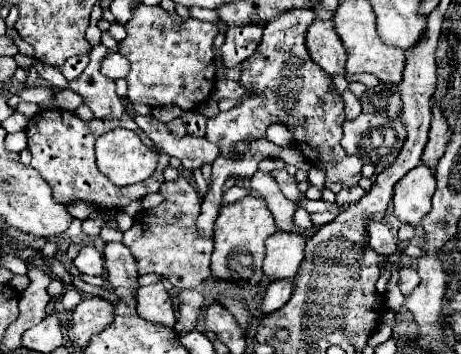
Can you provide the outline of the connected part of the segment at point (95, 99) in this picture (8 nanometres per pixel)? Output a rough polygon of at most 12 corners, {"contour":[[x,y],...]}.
{"contour":[[108,49],[90,51],[88,67],[70,89],[94,117],[120,119],[126,105],[114,81],[100,73]]}

